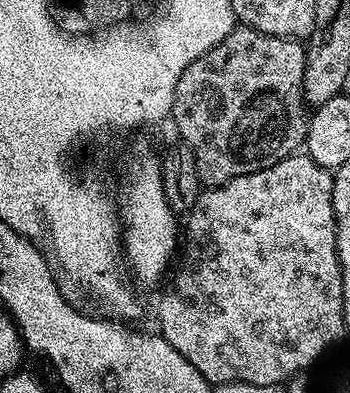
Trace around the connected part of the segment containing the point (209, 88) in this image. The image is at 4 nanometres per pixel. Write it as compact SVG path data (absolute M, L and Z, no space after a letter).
M239 25L228 33L225 41L197 57L197 61L181 73L170 118L175 119L175 127L183 138L180 140L193 153L204 188L220 187L231 179L277 165L277 161L288 159L304 146L309 118L303 98L306 60L307 52L300 40L282 39Z

